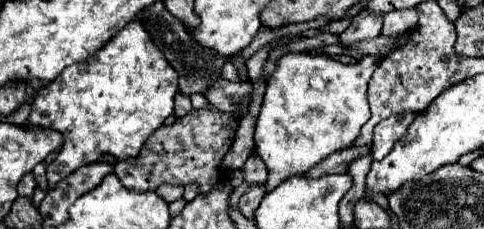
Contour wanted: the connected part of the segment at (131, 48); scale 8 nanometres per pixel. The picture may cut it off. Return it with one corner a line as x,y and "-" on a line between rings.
131,21
113,37
91,63
81,63
65,69
57,81
45,85
37,97
33,99
29,125
33,127
49,127
63,133
65,143
57,159
47,167
49,187
55,187
57,181
79,169
81,165
89,165
99,161
103,153
111,153
115,159
135,157
145,143
145,139
163,125
163,121
173,113
173,97
179,91
177,71
165,61
165,55
149,37
145,25
141,21

